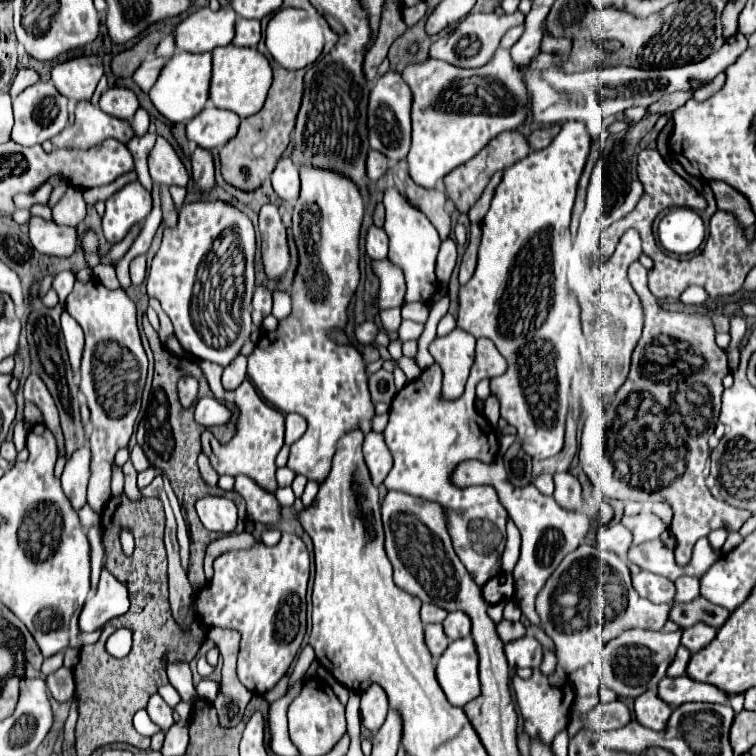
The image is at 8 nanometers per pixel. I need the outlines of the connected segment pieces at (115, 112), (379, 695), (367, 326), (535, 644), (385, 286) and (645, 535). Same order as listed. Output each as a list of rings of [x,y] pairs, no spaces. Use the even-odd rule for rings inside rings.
[[[110,88],[100,98],[102,112],[120,118],[120,120],[132,120],[134,112],[138,110],[138,98],[128,88]]]
[[[372,684],[362,694],[362,702],[360,702],[362,726],[368,728],[372,734],[376,734],[380,730],[380,726],[384,724],[386,714],[388,714],[388,698],[386,698],[386,692],[378,684]]]
[[[362,322],[362,324],[358,324],[354,328],[354,338],[358,342],[362,342],[362,344],[370,344],[374,340],[376,332],[378,332],[378,328],[376,328],[374,322]]]
[[[532,634],[504,644],[504,652],[510,668],[538,668],[542,662],[542,646]]]
[[[370,260],[372,272],[380,280],[378,288],[378,298],[376,306],[378,310],[386,308],[400,308],[404,304],[404,294],[406,294],[406,282],[404,282],[404,272],[396,264],[390,264],[390,260]]]
[[[640,512],[636,516],[624,516],[622,524],[632,532],[634,536],[634,544],[642,544],[646,540],[654,540],[660,538],[660,534],[664,532],[664,522],[654,514],[654,512]]]

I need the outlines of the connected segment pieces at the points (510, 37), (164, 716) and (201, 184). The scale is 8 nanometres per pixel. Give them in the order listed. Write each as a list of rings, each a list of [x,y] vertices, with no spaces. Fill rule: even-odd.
[[[516,26],[516,28],[510,28],[504,36],[502,36],[502,40],[500,40],[500,46],[502,48],[510,48],[520,36],[522,36],[522,32],[524,32],[524,26]]]
[[[154,694],[154,696],[148,700],[146,712],[148,712],[148,716],[152,718],[152,722],[156,722],[164,732],[174,724],[174,720],[172,720],[172,708],[162,700],[160,694]]]
[[[196,148],[192,154],[192,182],[204,194],[214,188],[214,162],[208,150]]]

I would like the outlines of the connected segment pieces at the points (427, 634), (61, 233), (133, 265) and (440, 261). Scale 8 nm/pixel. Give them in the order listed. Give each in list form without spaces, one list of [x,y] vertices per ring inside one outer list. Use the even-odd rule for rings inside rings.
[[[426,624],[424,626],[424,640],[434,658],[440,658],[440,654],[448,648],[450,640],[444,636],[442,624]]]
[[[30,218],[30,242],[40,254],[68,258],[78,248],[78,230],[44,218]]]
[[[136,256],[132,262],[130,262],[130,278],[132,278],[132,284],[142,284],[144,282],[144,276],[146,276],[146,256]]]
[[[452,238],[442,240],[437,256],[435,273],[439,285],[446,286],[456,266],[456,242]]]

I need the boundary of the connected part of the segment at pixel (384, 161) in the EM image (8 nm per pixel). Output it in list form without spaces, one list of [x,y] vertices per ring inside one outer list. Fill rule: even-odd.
[[[370,150],[368,162],[366,162],[366,176],[370,182],[376,182],[380,176],[384,176],[384,172],[388,170],[388,158],[380,152]]]

